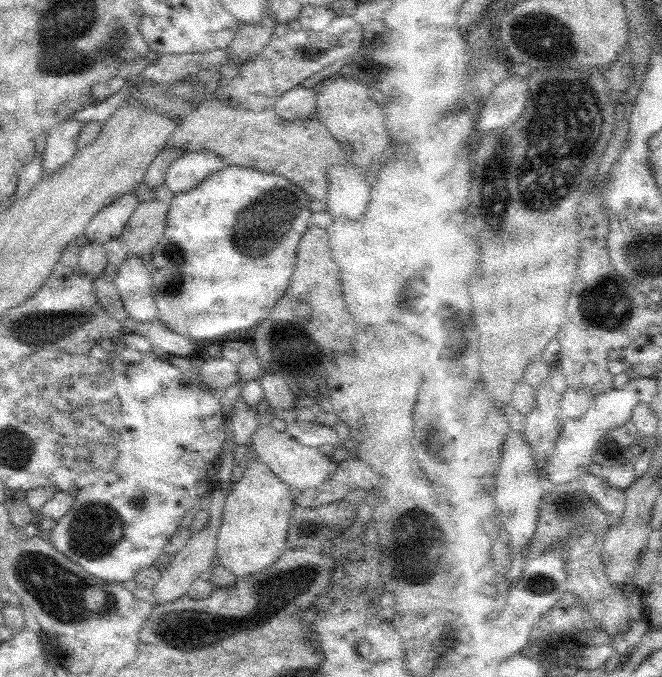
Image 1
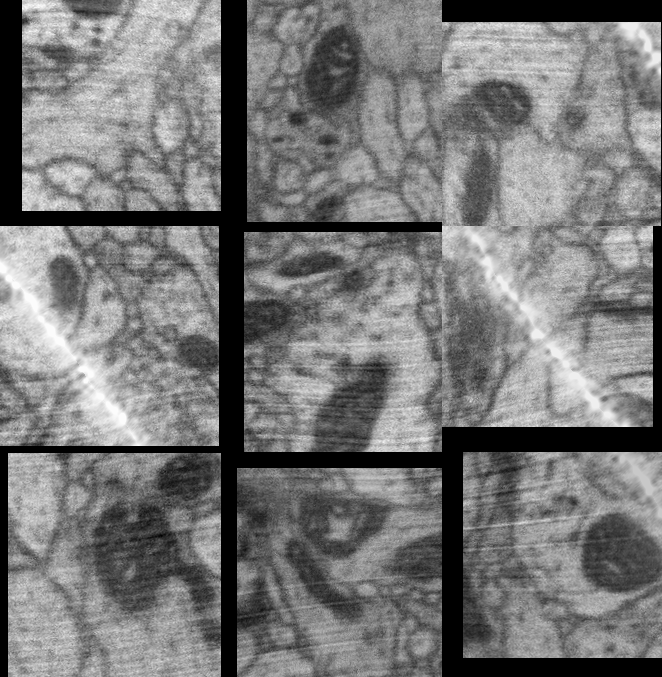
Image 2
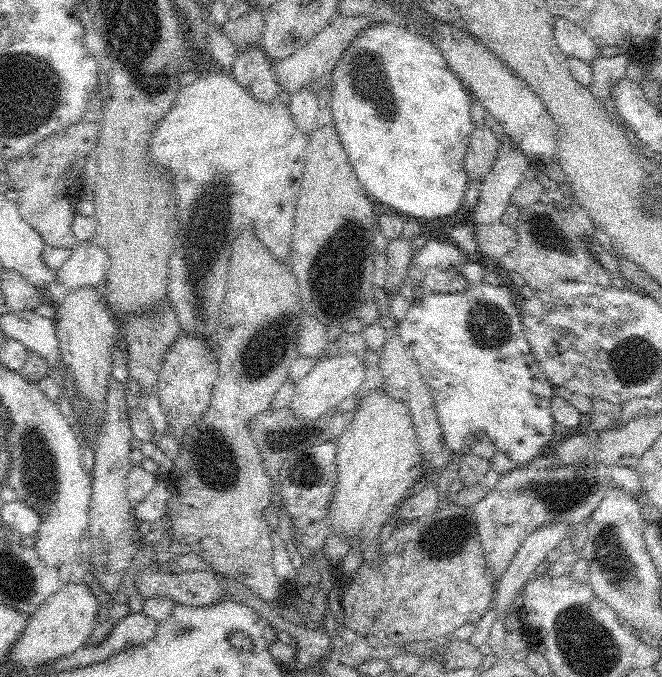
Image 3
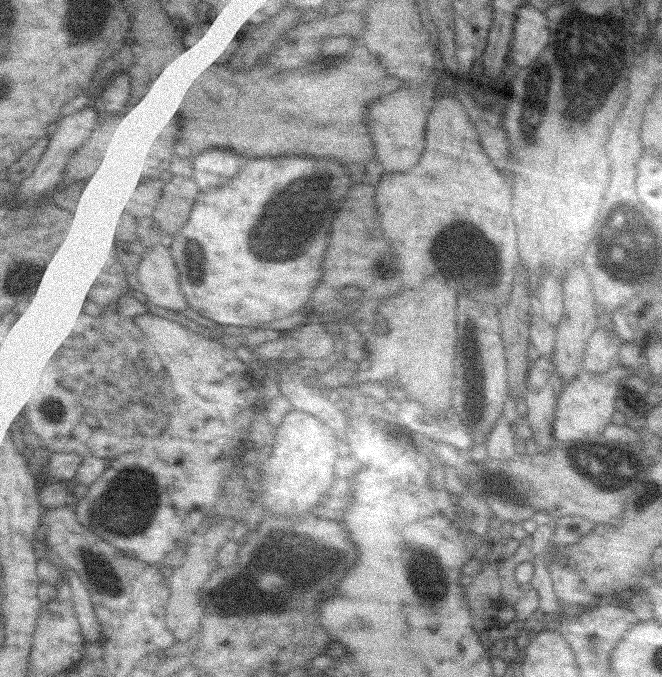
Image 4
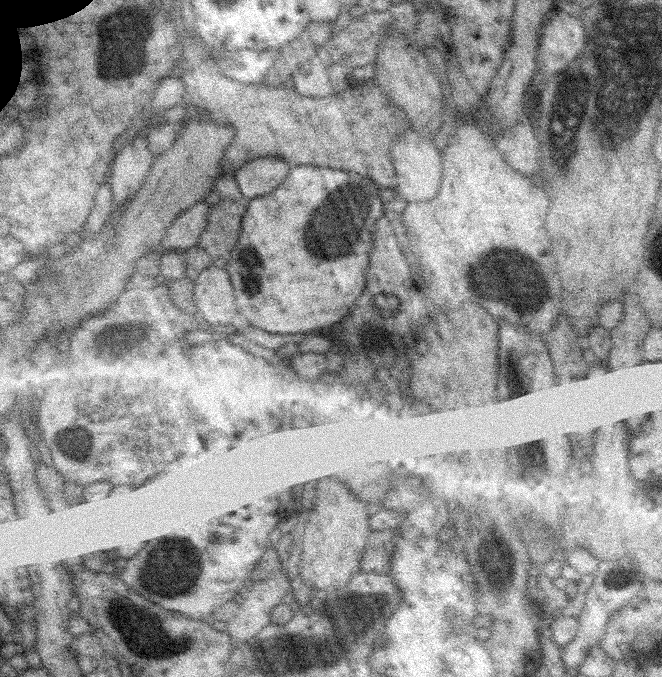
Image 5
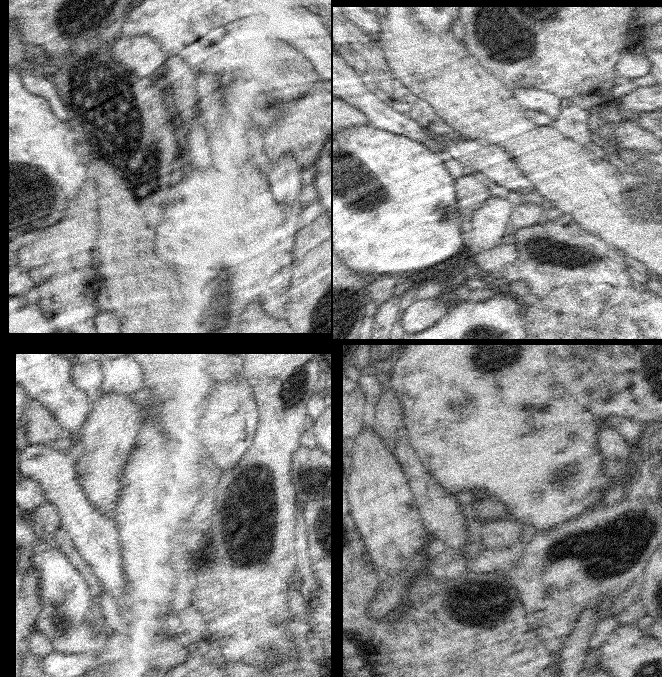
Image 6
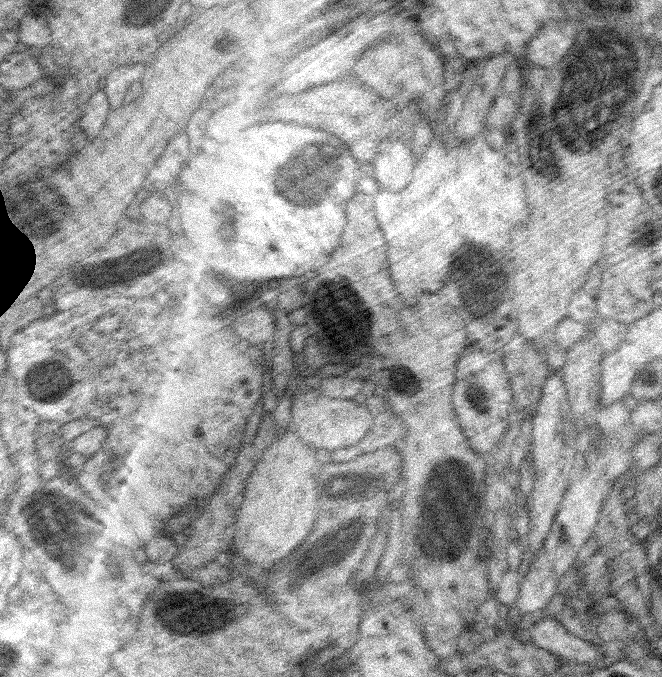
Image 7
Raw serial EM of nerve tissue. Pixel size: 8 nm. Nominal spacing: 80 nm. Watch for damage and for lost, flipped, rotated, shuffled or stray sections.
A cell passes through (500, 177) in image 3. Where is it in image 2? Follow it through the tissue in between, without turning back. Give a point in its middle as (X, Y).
(106, 312)

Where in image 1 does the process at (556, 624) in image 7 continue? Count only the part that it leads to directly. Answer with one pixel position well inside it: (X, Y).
(515, 670)

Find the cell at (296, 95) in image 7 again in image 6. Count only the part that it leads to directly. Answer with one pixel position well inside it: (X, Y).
(306, 129)

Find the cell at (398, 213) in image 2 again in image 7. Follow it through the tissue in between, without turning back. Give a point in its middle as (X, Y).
(651, 336)

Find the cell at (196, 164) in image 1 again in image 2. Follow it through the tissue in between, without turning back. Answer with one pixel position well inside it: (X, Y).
(71, 177)

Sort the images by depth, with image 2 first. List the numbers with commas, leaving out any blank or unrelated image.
2, 4, 5, 1, 7, 6, 3

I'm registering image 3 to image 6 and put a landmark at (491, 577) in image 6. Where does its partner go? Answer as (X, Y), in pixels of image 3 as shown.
(458, 510)

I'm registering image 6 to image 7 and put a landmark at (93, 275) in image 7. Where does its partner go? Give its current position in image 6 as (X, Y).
(601, 256)

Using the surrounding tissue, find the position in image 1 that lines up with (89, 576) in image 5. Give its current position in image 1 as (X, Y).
(9, 537)

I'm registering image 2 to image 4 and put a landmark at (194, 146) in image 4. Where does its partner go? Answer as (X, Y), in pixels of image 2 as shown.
(91, 157)

